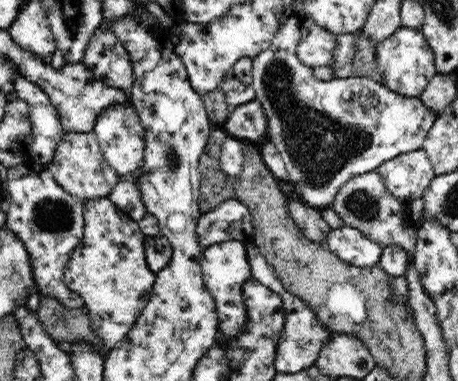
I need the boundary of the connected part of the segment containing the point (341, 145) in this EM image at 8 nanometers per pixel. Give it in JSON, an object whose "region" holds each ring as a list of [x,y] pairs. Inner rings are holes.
{"region":[[[291,16],[281,25],[270,46],[252,58],[252,86],[267,116],[268,140],[283,158],[292,189],[301,195],[301,203],[321,211],[332,207],[341,185],[349,179],[373,171],[397,155],[421,150],[439,114],[429,110],[421,98],[401,95],[371,78],[334,77],[325,81],[313,77],[313,69],[303,65],[296,54],[301,25],[302,17]]]}

